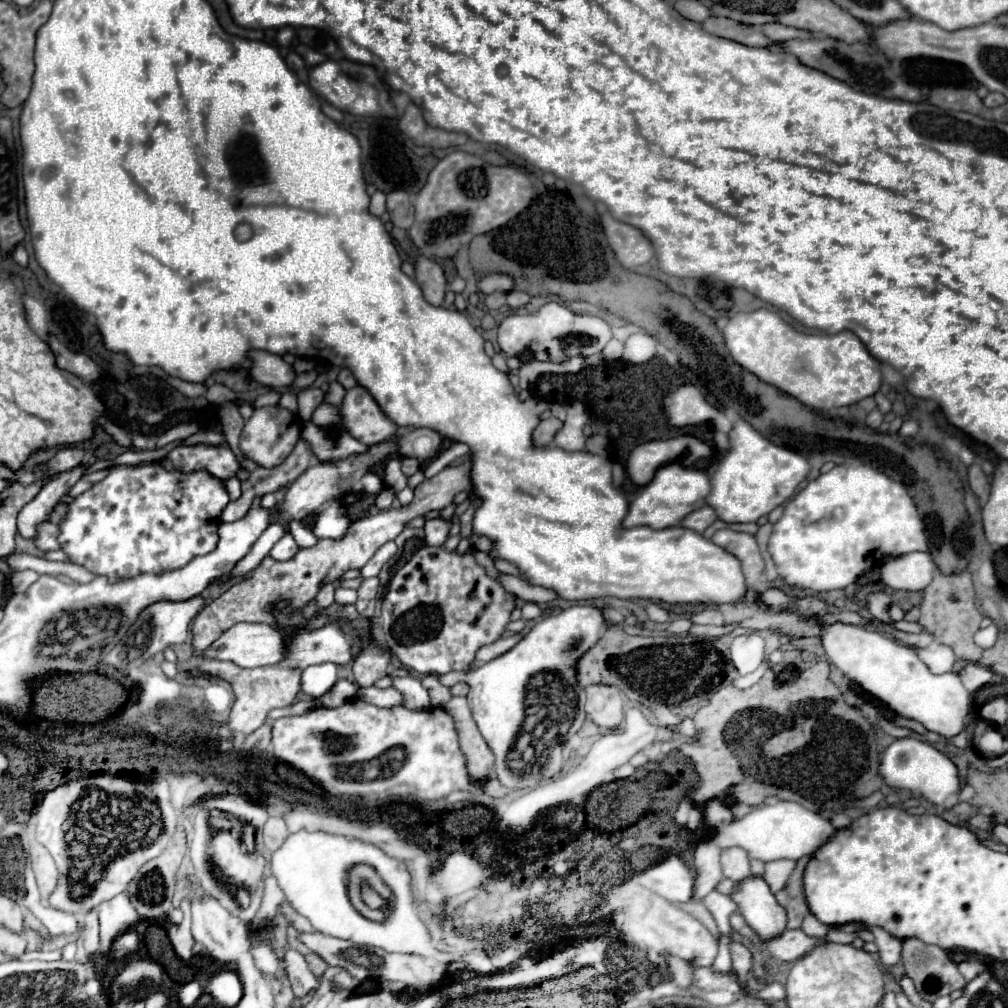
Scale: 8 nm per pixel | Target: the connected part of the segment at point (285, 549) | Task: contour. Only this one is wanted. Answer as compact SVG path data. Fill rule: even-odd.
M286 534L284 538L280 538L280 540L274 544L274 548L270 550L270 556L272 556L274 560L292 560L292 556L296 556L298 550L300 550L300 548L298 548L296 540L292 538L292 534Z

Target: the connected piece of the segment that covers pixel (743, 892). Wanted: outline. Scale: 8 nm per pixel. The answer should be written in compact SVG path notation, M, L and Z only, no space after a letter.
M748 878L732 894L748 926L762 938L774 938L786 928L786 912L776 904L768 884L762 878Z

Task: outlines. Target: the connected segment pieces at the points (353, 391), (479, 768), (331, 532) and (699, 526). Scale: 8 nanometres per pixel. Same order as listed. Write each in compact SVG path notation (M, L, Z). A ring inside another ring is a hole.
M354 386L346 392L342 408L342 424L344 428L362 444L376 444L380 440L388 440L398 432L398 426L388 420L370 392L362 386Z
M456 698L456 724L460 730L460 750L466 754L470 780L488 780L494 774L494 756L488 750L478 728L470 720L470 708L466 698Z
M334 500L326 510L318 514L318 520L312 532L318 538L342 538L348 524L350 524L350 518L346 516L346 506L342 504L342 500Z
M704 506L704 508L698 508L696 512L690 512L690 514L680 522L680 526L690 528L690 530L696 530L696 532L704 532L708 526L714 524L714 520L716 520L714 508Z

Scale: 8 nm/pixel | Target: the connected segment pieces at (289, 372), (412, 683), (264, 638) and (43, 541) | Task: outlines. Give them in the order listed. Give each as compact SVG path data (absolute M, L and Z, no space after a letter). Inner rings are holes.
M264 350L250 352L250 358L252 358L252 368L250 368L252 380L272 388L288 388L294 384L296 372L288 362L284 362L284 358Z
M406 676L406 678L394 678L394 686L404 694L404 704L412 710L424 710L430 706L430 702L420 702L422 700L422 694L424 694L424 688L418 684L416 678L412 676Z
M240 622L240 624L234 624L232 628L228 628L228 632L220 634L220 638L212 642L212 648L204 650L204 656L216 658L216 660L228 660L240 668L258 668L258 666L278 664L284 656L284 650L282 650L284 634L286 632L280 632L276 626L270 626L270 624Z
M44 522L40 528L38 528L38 536L36 536L36 546L40 550L58 550L60 548L60 542L56 540L56 536L60 534L60 526L58 524L52 524L52 522Z

